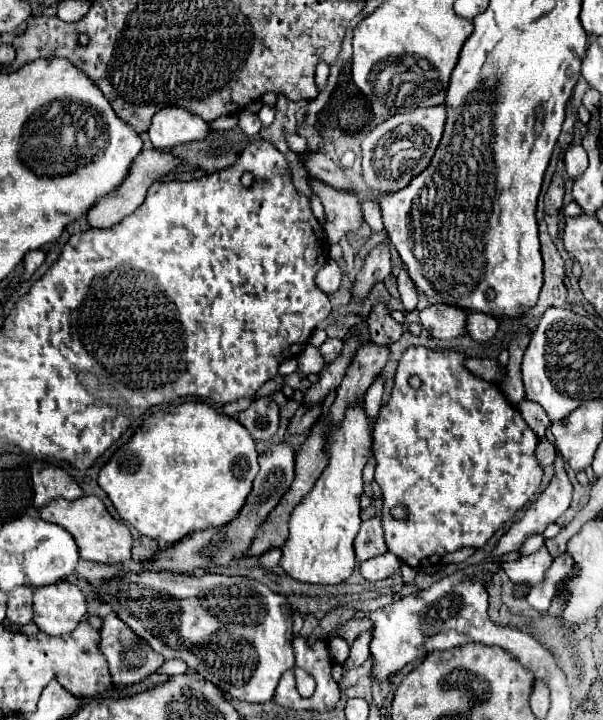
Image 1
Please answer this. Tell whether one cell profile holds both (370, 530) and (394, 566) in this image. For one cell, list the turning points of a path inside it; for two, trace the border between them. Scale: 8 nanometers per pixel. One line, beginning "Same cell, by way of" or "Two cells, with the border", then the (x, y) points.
Two cells, with the border (360, 563), (365, 562), (366, 560), (371, 560), (376, 556), (381, 556), (382, 554), (385, 554), (389, 551)

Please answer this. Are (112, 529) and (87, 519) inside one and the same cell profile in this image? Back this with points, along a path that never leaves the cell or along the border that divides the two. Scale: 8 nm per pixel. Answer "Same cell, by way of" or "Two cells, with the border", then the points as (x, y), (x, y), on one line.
Same cell, by way of (99, 522)

